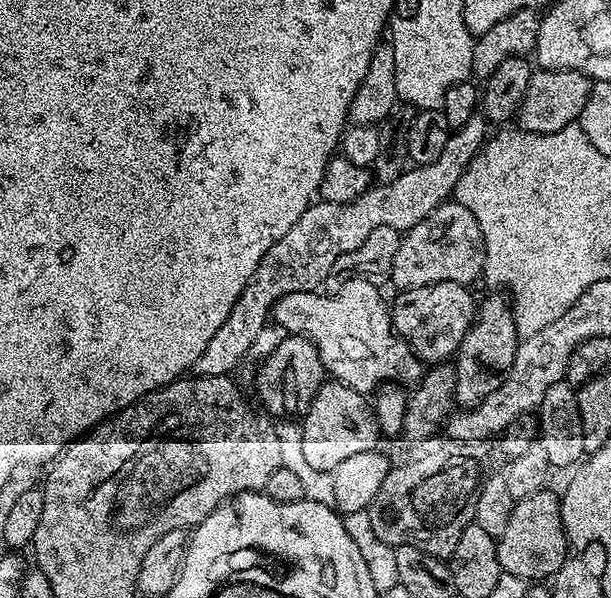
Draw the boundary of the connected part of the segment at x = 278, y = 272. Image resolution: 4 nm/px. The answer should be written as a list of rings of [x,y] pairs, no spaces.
[[[481,112],[473,114],[467,124],[450,133],[437,162],[426,166],[414,165],[406,169],[399,180],[374,185],[366,194],[347,204],[320,200],[310,204],[303,216],[291,224],[287,236],[271,244],[252,280],[239,296],[235,308],[231,308],[231,316],[227,316],[227,320],[223,320],[223,328],[211,336],[211,344],[203,348],[203,356],[195,360],[192,373],[203,378],[220,374],[232,375],[232,370],[244,360],[245,353],[248,355],[252,351],[255,336],[263,332],[270,321],[273,306],[280,298],[291,292],[317,290],[320,282],[333,274],[335,260],[355,252],[359,244],[363,244],[371,232],[375,232],[375,228],[386,226],[404,232],[419,224],[419,220],[427,217],[456,191],[463,172],[473,157],[481,153],[487,141],[485,126],[487,127],[485,115]]]

